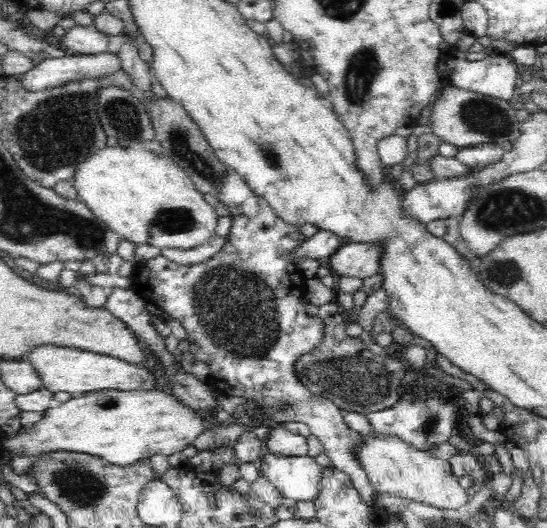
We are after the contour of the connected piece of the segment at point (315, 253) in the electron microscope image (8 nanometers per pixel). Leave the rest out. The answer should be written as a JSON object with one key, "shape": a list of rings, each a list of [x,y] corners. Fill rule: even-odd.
{"shape":[[[318,230],[314,236],[308,238],[304,244],[294,250],[293,260],[295,260],[296,265],[307,258],[325,262],[342,246],[344,246],[344,242],[338,234],[333,234],[328,230]]]}

